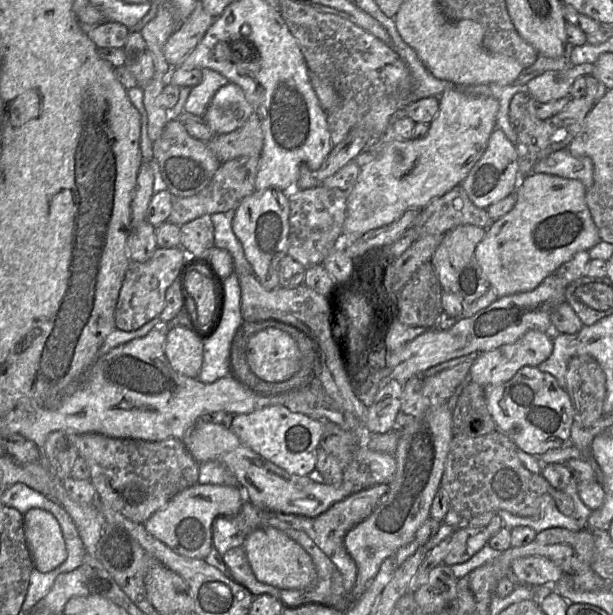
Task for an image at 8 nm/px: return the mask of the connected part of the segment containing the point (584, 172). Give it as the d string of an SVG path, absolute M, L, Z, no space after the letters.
M565 148L537 162L532 173L545 173L567 179L576 179L583 183L587 191L594 184L593 169L593 162L589 157L576 158L568 148Z

